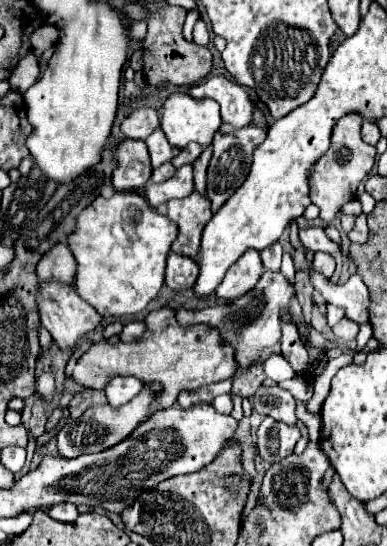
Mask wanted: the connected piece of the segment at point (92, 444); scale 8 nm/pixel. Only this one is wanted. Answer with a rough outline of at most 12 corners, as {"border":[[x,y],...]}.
{"border":[[159,384],[123,404],[91,406],[57,434],[59,454],[123,442],[155,404]]}

